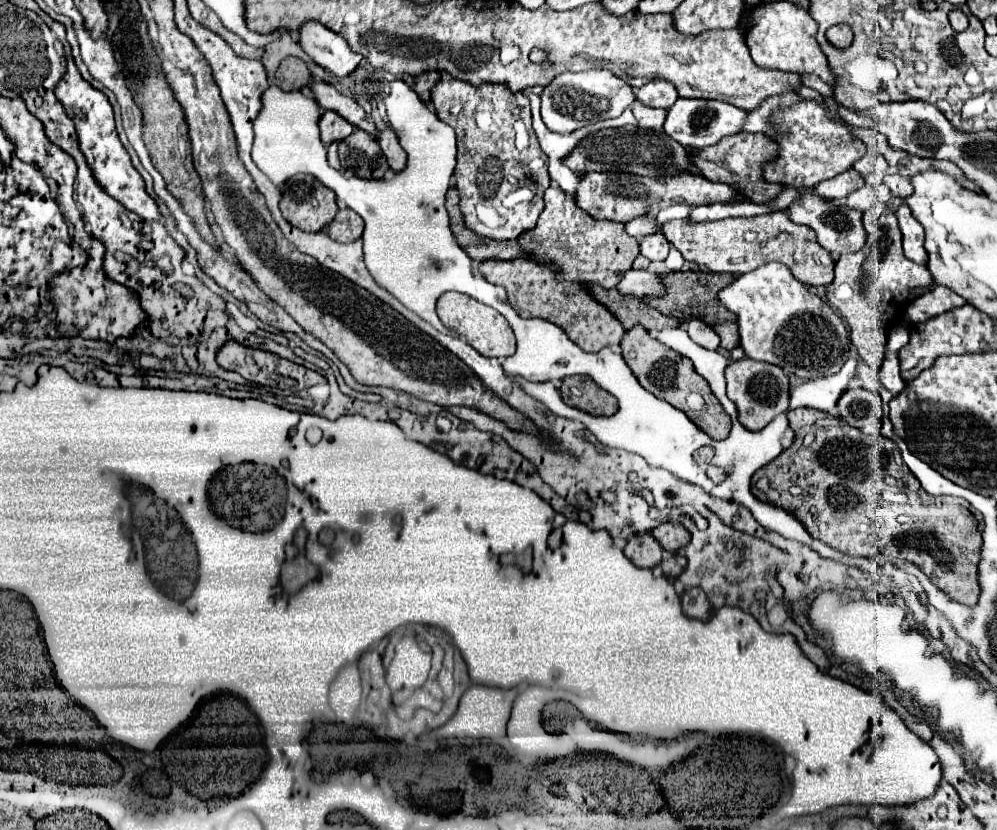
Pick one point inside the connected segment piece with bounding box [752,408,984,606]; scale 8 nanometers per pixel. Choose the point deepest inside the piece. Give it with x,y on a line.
821,479

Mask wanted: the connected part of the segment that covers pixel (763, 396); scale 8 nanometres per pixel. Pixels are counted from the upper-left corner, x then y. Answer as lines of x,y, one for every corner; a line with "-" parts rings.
750,358
734,360
726,368
726,390
728,398
736,404
738,408
738,418
744,428
748,430
762,430
768,426
778,414
788,410
788,376
782,372
782,368
768,364
768,362
758,362

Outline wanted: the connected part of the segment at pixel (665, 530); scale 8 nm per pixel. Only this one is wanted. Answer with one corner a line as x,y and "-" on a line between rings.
670,522
668,524
660,524
658,528
654,528
652,536
664,546
664,550
670,550
670,552
678,552
692,538
682,524
670,524

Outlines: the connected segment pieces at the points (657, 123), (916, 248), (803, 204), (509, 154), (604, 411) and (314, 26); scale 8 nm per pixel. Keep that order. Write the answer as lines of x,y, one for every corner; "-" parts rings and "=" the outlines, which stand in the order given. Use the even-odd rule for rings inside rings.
638,100
632,104
632,112
638,120
638,124
642,128
652,128
652,130
662,130
664,118
666,118
666,110
662,108
648,108
644,104
640,104
=
906,202
900,204
900,208
896,210
896,218
898,218
898,226
900,226
902,236
904,236
906,258
914,260
916,264
926,264
928,254
924,250
924,230
922,230
920,222
912,216
=
806,192
800,200
790,204
790,220
796,224
806,224
808,228
812,228
818,236
818,244
822,248
826,248
832,258
836,260
840,254
852,254
856,250
860,250
864,246
866,240
866,232
862,226
862,214
858,210
850,210
848,206
836,206
834,202
828,202
820,196
814,196
810,192
=
442,74
440,82
432,88
432,102
440,120
450,124
458,136
458,164
454,170
456,186
460,192
460,210
466,220
466,228
474,230
478,236
496,238
496,240
514,240
520,232
536,226
536,220
544,208
544,192
550,186
548,178
548,158
538,150
538,146
530,146
520,152
514,144
514,108
530,108
528,98
522,92
508,90
506,84
480,84
472,86
464,80
=
566,376
562,380
560,394
564,404
594,416
612,416
618,410
616,398
594,384
588,376
=
304,22
298,34
304,52
322,68
332,70
332,74
336,74
338,78
350,74
362,60
360,54
350,50
348,42
344,42
340,34
334,34
326,26
320,26
320,22

